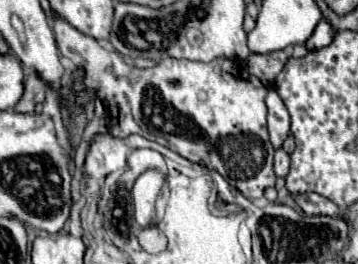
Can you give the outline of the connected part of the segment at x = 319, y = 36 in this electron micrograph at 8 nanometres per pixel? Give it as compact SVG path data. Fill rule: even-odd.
M320 21L312 33L312 37L306 41L306 47L308 49L320 49L320 47L326 47L334 37L334 29L330 27L328 21Z

